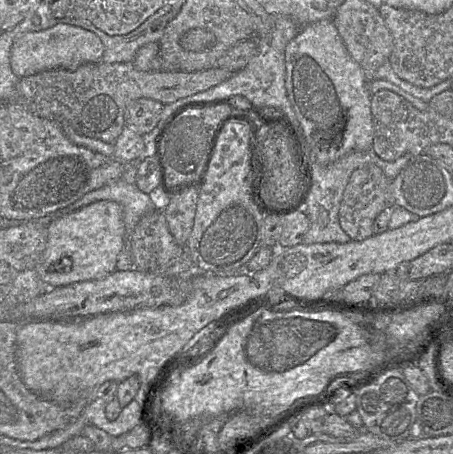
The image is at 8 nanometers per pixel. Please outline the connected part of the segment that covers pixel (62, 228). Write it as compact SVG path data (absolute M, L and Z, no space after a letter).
M99 201L78 211L58 217L48 229L48 241L41 262L35 272L48 288L65 287L71 284L99 280L116 271L116 263L125 242L123 209L113 201Z

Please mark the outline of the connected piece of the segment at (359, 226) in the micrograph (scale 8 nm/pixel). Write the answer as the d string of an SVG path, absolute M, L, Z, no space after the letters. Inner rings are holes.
M374 164L356 169L350 176L344 190L339 209L339 223L353 241L362 241L373 235L373 223L378 214L395 205L391 193L391 181L382 169Z

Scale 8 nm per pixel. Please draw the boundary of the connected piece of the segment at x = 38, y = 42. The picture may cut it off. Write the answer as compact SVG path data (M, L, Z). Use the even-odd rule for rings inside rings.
M59 23L46 30L19 36L11 48L10 64L13 73L23 78L52 69L74 71L83 64L102 61L103 54L104 45L96 34L81 27Z

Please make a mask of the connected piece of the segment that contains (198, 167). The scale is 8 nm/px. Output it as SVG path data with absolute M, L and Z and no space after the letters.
M220 104L204 108L190 108L175 119L161 143L166 183L169 189L174 190L200 180L214 130L226 116L241 111L244 110L237 110L230 104Z

